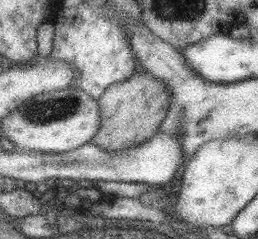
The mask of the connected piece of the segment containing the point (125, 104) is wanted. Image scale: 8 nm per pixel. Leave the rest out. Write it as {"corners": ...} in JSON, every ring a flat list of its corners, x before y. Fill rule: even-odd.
{"corners":[[137,69,128,80,107,87,97,102,99,123,90,141,106,152,114,152,146,142,155,134,170,105,170,93,163,82]]}

